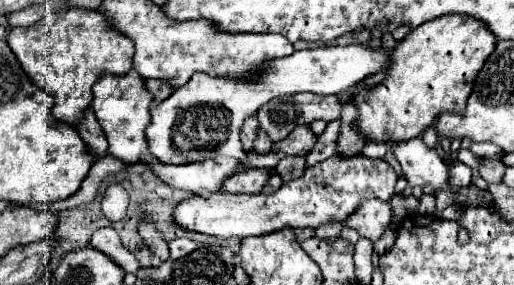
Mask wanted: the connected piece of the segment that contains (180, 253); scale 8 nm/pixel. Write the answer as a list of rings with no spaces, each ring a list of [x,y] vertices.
[[[187,236],[175,238],[175,240],[169,242],[169,252],[171,252],[171,258],[173,258],[173,260],[187,256],[187,254],[193,252],[195,248],[197,248],[197,242],[191,240],[191,238],[187,238]]]

